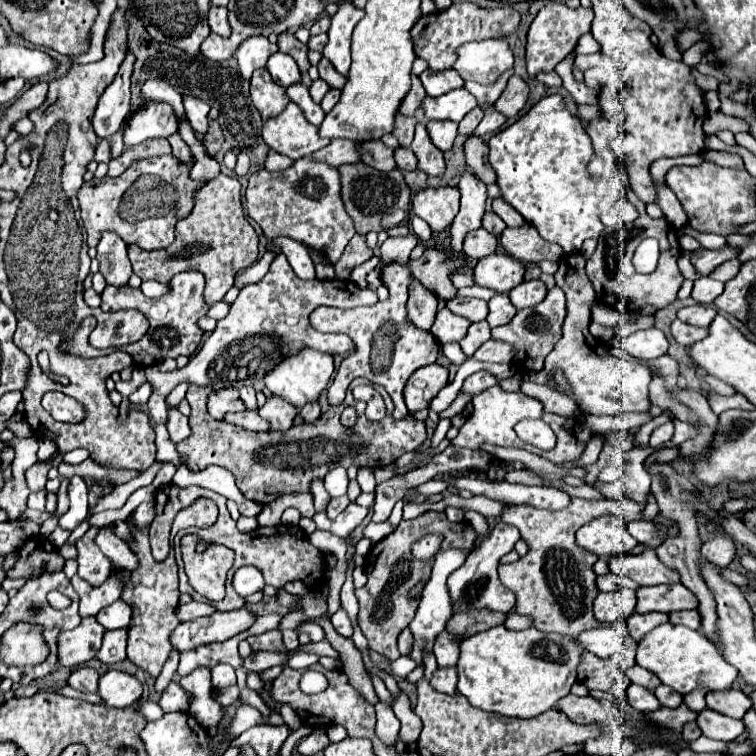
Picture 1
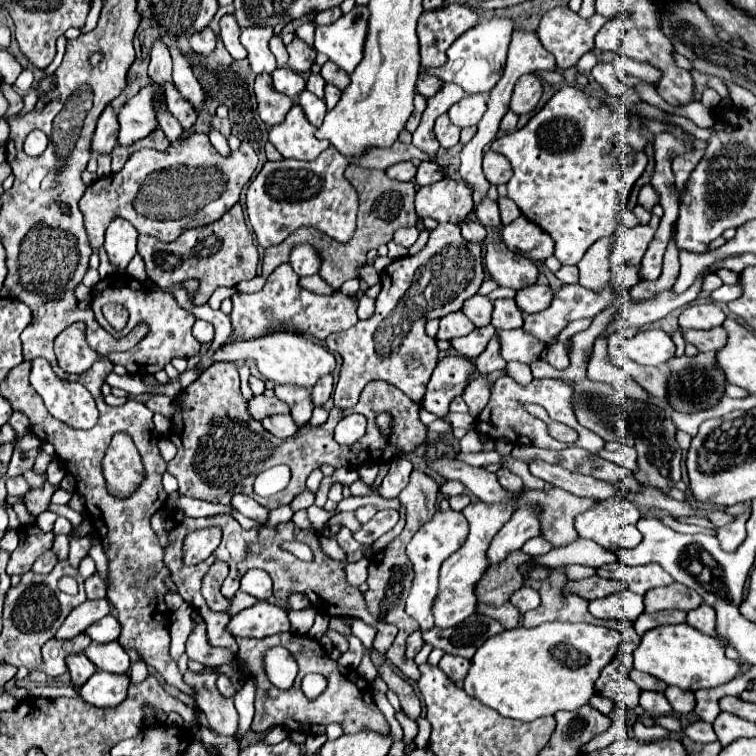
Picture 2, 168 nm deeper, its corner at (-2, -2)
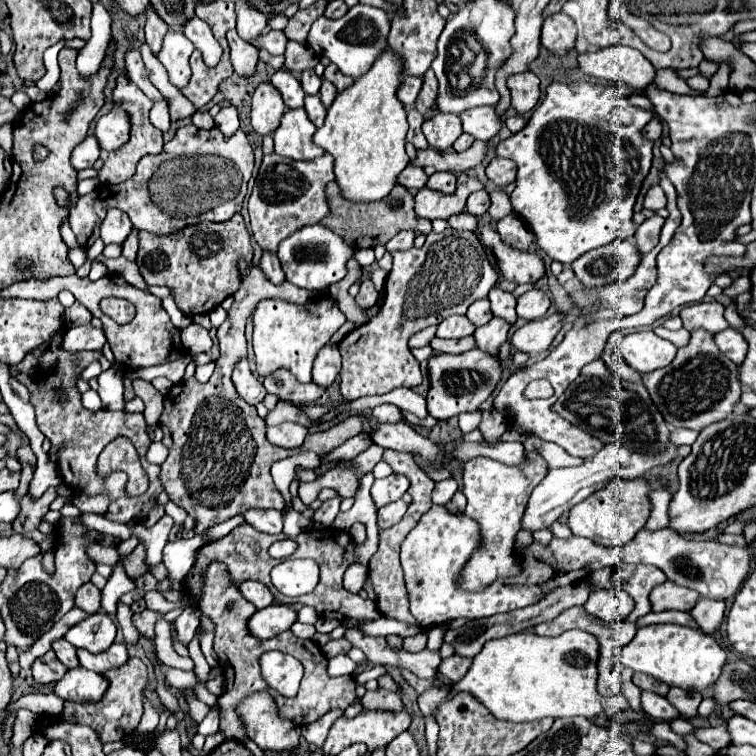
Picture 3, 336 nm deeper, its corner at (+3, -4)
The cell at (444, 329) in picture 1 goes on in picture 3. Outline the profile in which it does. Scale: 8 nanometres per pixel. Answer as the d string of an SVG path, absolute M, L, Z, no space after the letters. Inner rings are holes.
M453 315L453 317L447 317L439 323L437 337L461 339L461 337L473 335L473 331L475 331L475 325L465 315Z

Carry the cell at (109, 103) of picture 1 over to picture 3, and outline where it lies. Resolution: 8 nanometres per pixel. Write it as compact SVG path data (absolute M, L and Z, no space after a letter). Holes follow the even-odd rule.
M91 135L73 149L71 165L75 167L75 171L81 171L81 169L91 167L97 159L99 159L99 145L95 145L95 137Z

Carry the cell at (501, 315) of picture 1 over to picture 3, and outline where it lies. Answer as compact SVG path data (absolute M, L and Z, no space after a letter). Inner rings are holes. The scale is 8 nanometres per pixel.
M493 287L489 291L489 301L491 301L491 311L493 311L495 317L503 317L511 325L515 323L515 319L517 319L517 313L515 313L517 299L511 293L507 293L499 287Z

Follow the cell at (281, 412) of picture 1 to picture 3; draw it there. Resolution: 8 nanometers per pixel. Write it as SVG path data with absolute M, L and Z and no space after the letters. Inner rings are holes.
M277 369L271 375L267 375L265 381L263 381L263 387L267 389L267 393L277 395L279 399L293 401L297 405L317 401L327 391L327 387L321 387L321 385L317 385L313 381L307 383L307 385L299 383L291 375L291 371L287 371L287 369Z

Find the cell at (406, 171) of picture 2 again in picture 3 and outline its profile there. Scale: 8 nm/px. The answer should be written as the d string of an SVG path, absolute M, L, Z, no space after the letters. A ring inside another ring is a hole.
M407 165L403 169L403 175L399 175L399 183L407 189L415 187L415 189L423 189L427 185L427 175L423 171L423 167L417 167L417 165Z

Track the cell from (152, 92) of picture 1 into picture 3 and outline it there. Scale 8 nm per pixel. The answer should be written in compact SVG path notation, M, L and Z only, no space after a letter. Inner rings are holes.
M147 7L147 25L145 25L145 41L149 43L149 47L159 53L159 47L163 43L163 35L169 31L167 23L157 15L157 11L153 7Z

